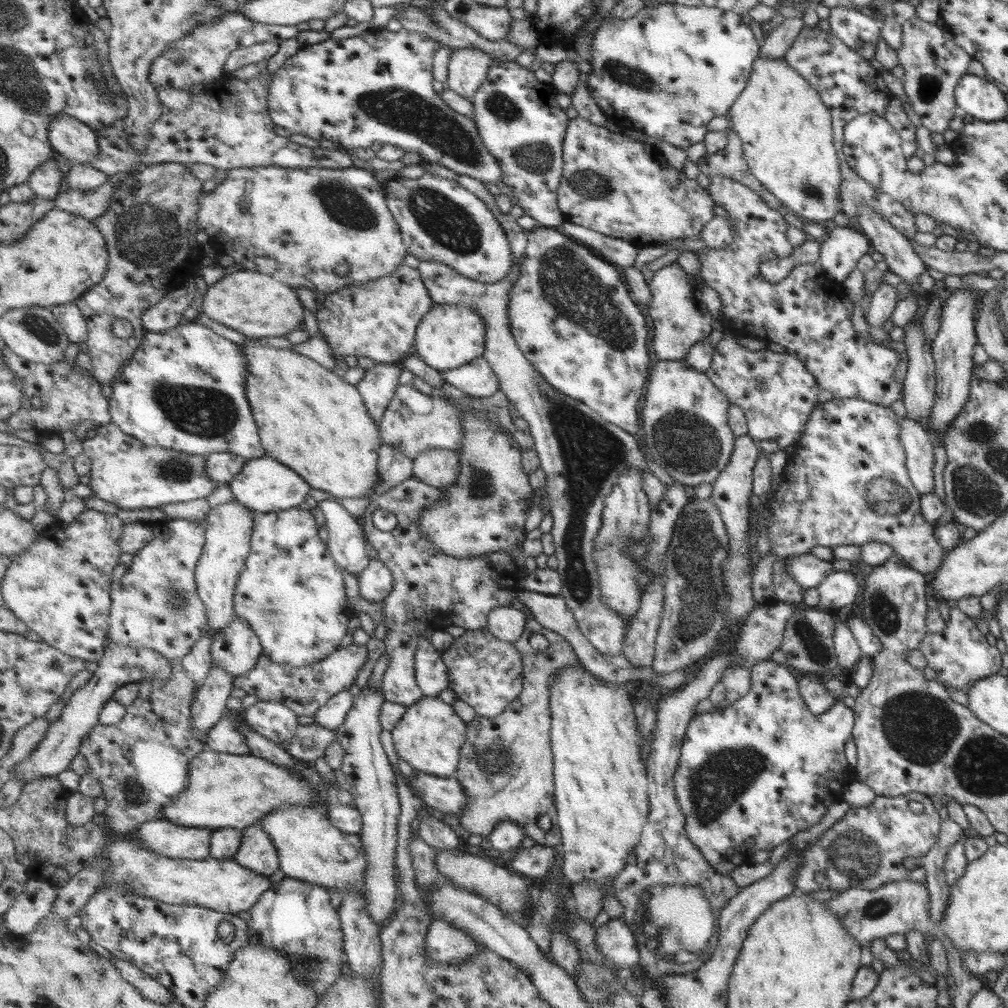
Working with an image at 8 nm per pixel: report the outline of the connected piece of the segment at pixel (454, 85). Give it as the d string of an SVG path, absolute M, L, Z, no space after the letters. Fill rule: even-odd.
M480 48L453 49L449 65L448 88L472 100L481 85L488 79L494 60L495 58Z

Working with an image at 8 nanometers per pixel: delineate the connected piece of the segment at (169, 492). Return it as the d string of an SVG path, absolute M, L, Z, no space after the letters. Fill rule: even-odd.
M113 421L100 425L96 435L82 443L84 453L92 460L88 485L98 498L121 509L160 508L164 504L204 499L219 486L207 474L207 455L147 446L135 436L123 432Z

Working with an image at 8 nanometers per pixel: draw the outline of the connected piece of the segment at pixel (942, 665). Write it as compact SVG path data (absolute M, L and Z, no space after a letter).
M950 604L949 618L942 632L923 635L918 650L927 660L926 665L936 672L934 678L937 682L964 693L972 682L995 674L1001 667L1002 655L996 647L989 646L984 635L975 629L973 621L953 604Z

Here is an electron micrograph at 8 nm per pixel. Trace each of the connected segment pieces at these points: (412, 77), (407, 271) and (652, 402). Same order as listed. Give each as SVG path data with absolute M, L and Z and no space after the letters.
M379 28L377 30L367 30L360 35L347 37L345 39L328 38L316 44L301 46L297 53L289 57L285 64L275 72L270 80L269 89L269 116L272 117L273 123L289 131L291 135L303 135L315 139L315 141L328 140L339 144L339 148L347 150L352 153L355 148L371 148L373 144L379 143L383 145L392 145L401 147L406 151L418 152L423 155L425 160L440 164L447 169L454 171L456 174L471 177L481 183L491 183L494 185L501 184L505 180L505 173L503 167L496 156L485 147L485 142L481 137L480 130L477 129L477 124L474 119L468 118L463 114L453 110L443 101L440 93L435 92L433 88L434 76L434 56L437 50L442 47L441 43L433 40L428 34L424 32L409 32L405 28L399 31L391 31L386 28Z
M402 264L394 274L388 274L379 280L366 282L366 284L352 284L339 292L325 295L324 303L316 316L320 332L330 344L337 358L368 356L375 362L391 364L398 363L413 353L417 329L424 316L432 311L436 303L425 286L421 271Z
M681 360L657 361L650 372L649 388L642 407L642 428L645 452L674 479L691 488L699 484L712 484L724 470L732 451L735 436L729 426L727 410L729 400L716 388L705 373L697 372L691 365Z

